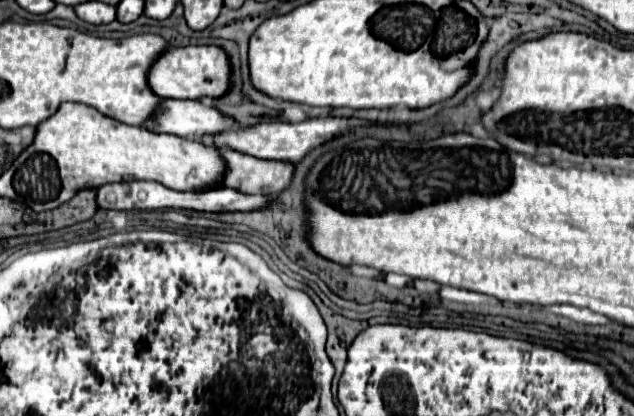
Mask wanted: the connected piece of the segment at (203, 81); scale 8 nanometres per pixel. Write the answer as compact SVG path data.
M186 46L186 48L168 48L152 66L148 74L148 82L154 94L162 98L176 98L176 100L200 100L204 96L208 98L222 98L232 90L232 64L226 52L220 46Z

